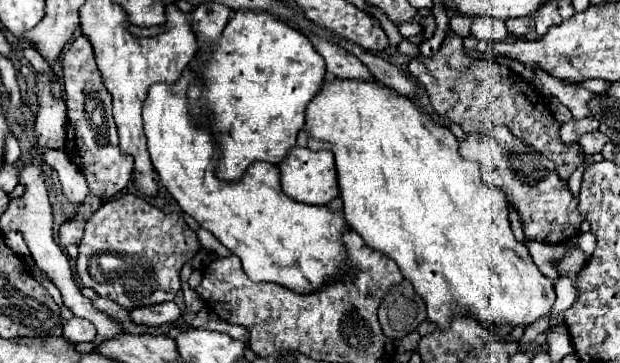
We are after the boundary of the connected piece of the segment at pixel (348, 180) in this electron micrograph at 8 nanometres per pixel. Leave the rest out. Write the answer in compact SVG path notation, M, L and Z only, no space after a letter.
M334 78L332 82L324 84L322 90L318 92L318 96L308 104L306 110L306 130L308 130L308 146L312 150L332 150L334 158L336 158L336 170L338 170L338 186L340 186L340 196L344 200L344 218L348 222L348 226L358 232L362 236L362 240L370 246L380 250L384 256L392 258L402 276L406 280L412 282L412 286L416 288L416 292L424 298L426 306L428 306L428 318L438 324L440 328L448 328L450 322L456 318L454 310L456 308L464 308L466 316L472 316L476 320L480 320L486 326L532 326L536 320L540 320L542 316L550 316L550 310L554 306L556 294L552 288L552 282L548 276L544 276L538 266L534 264L528 248L524 246L524 242L518 242L512 228L510 228L510 200L508 196L500 190L500 188L492 188L488 184L484 184L482 174L480 174L480 166L476 162L470 162L466 158L460 156L458 152L458 140L456 136L446 128L436 124L428 114L424 114L422 110L418 110L406 96L400 96L398 92L386 88L384 84L360 84L354 80L340 80Z

